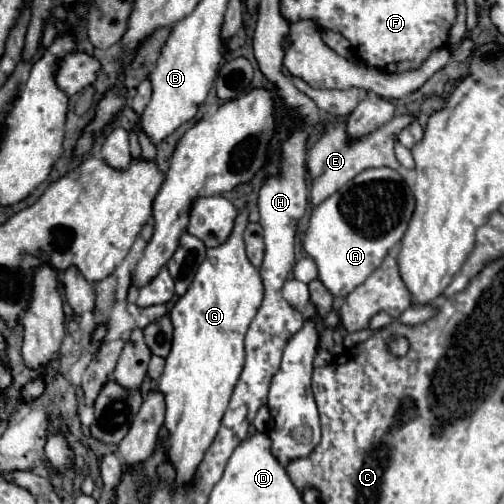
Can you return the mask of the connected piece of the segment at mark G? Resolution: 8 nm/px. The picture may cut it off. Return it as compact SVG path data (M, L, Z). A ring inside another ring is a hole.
M237 225L223 245L207 249L205 261L201 263L191 287L181 299L177 299L169 313L175 331L171 353L167 355L157 389L165 397L163 425L169 433L165 455L177 471L177 487L193 481L197 467L219 431L229 397L243 369L243 339L261 301L263 283L259 271L245 255L243 225Z

